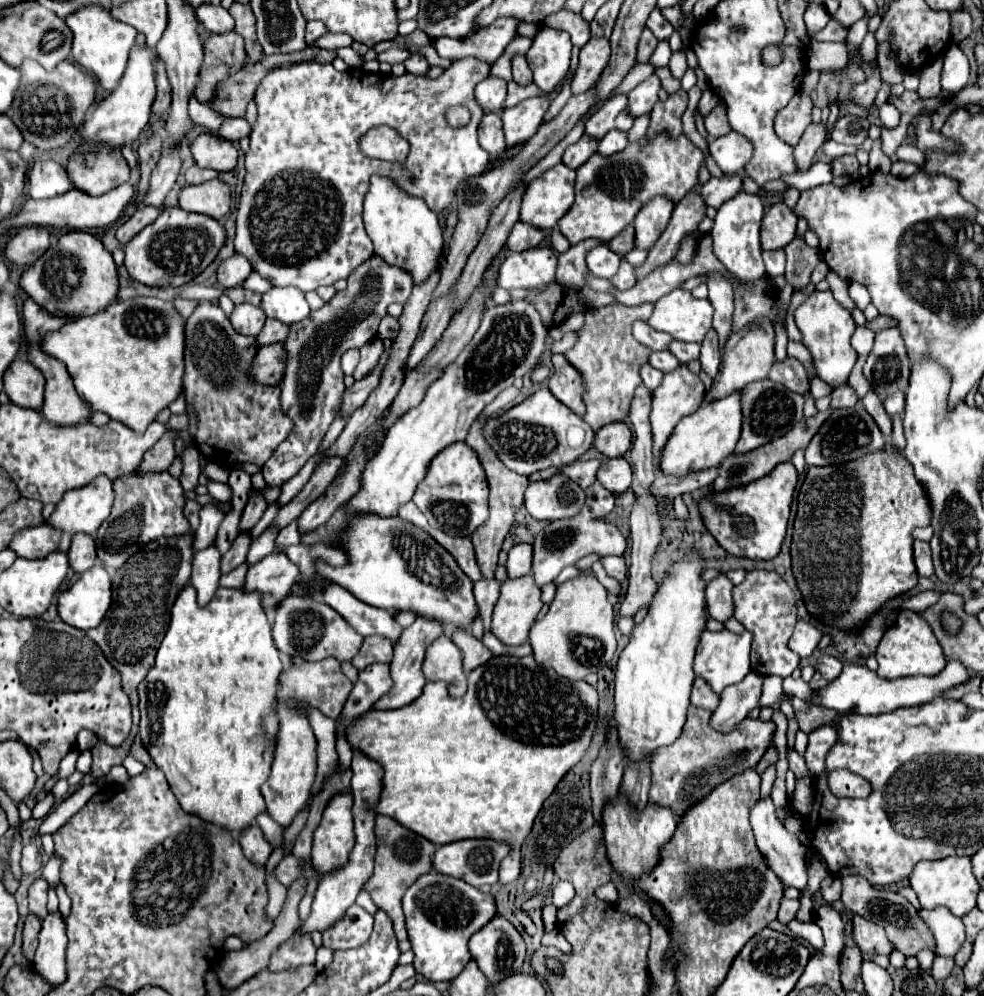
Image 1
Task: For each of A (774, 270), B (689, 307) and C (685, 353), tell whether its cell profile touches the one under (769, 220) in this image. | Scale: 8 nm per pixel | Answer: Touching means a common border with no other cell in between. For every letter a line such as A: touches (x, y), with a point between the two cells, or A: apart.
A: touches (773, 250)
B: apart
C: apart

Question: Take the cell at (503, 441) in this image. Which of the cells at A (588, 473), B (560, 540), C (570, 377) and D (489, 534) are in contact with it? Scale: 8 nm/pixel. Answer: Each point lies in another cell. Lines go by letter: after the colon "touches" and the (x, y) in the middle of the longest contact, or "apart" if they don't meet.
A: touches (569, 463)
B: apart
C: touches (561, 401)
D: touches (497, 454)

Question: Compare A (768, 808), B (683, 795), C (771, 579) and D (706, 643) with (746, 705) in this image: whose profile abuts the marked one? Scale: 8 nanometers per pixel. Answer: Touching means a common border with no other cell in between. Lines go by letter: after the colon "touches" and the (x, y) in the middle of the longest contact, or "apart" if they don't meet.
A: apart
B: touches (720, 731)
C: touches (757, 673)
D: touches (734, 683)

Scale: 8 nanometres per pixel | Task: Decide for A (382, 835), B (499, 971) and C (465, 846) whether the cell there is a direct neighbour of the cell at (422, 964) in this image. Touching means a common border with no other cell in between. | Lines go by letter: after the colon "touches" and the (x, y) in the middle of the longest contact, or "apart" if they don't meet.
A: touches (402, 903)
B: touches (474, 933)
C: touches (455, 878)

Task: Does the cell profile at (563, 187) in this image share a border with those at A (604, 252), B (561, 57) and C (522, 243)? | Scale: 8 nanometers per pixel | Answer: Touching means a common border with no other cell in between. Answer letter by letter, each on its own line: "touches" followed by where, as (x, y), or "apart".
A: apart
B: apart
C: touches (532, 225)

